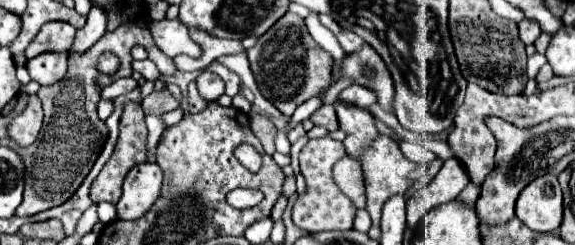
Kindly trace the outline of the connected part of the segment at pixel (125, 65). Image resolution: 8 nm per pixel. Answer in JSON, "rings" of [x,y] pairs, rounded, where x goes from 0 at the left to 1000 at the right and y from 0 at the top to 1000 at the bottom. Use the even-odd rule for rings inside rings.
{"rings":[[[210,94],[200,127],[183,135],[151,216],[130,224],[120,241],[120,290],[117,306],[85,355],[68,363],[68,404],[75,420],[78,453],[78,494],[75,527],[64,559],[64,576],[50,600],[30,600],[37,624],[37,649],[43,657],[43,788],[40,820],[30,845],[30,886],[50,886],[71,861],[82,861],[89,845],[99,845],[113,829],[117,812],[127,804],[127,788],[137,771],[144,731],[155,714],[162,665],[169,657],[186,559],[190,527],[183,494],[169,478],[169,420],[176,404],[176,363],[186,355],[190,339],[210,322],[210,314],[228,314],[228,192],[249,184],[266,249],[280,249],[283,216],[273,200],[259,118],[249,118],[235,94]],[[179,208],[197,208],[210,241],[210,273],[200,306],[176,306],[165,282],[165,249],[172,216]]]}

